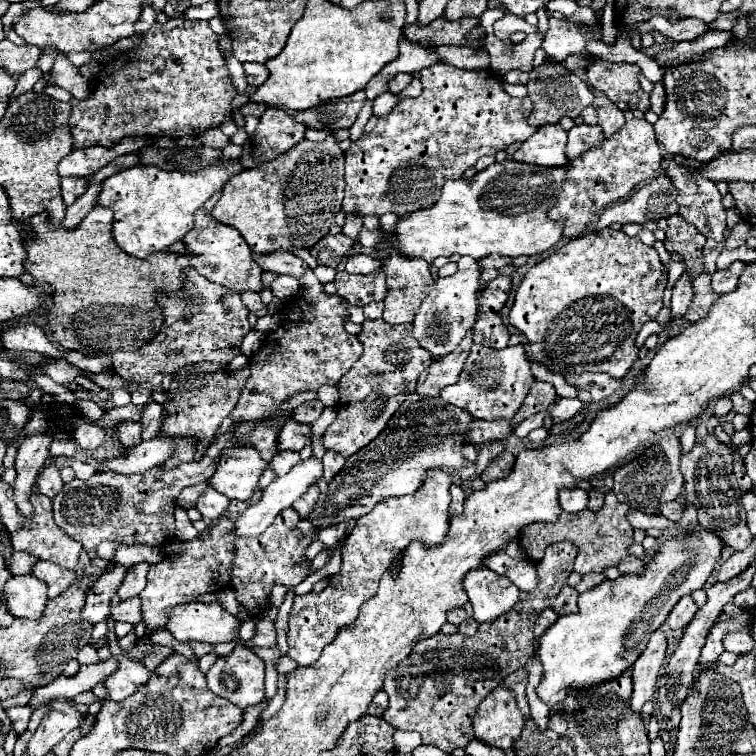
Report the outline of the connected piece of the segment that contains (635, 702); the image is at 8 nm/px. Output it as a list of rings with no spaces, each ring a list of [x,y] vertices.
[[[656,630],[648,640],[646,650],[632,666],[634,690],[630,696],[630,710],[640,712],[642,706],[652,698],[664,660],[666,660],[666,636],[662,630]]]

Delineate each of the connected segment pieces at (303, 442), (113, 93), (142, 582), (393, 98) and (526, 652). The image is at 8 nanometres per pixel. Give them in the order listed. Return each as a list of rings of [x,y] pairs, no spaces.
[[[290,420],[290,424],[282,424],[282,432],[278,432],[278,450],[296,450],[300,452],[310,444],[310,426],[298,424]]]
[[[168,18],[164,24],[156,22],[146,34],[142,34],[142,40],[140,40],[138,46],[134,46],[132,50],[126,50],[126,52],[114,56],[112,60],[100,64],[100,74],[96,76],[94,84],[96,86],[94,86],[92,94],[86,100],[80,100],[72,108],[72,114],[70,114],[70,132],[72,132],[72,138],[74,138],[74,148],[86,148],[86,146],[94,146],[94,144],[112,148],[126,136],[172,136],[172,138],[180,138],[180,136],[188,136],[188,134],[196,136],[202,130],[216,128],[216,126],[220,126],[224,122],[224,118],[232,112],[232,98],[236,94],[236,88],[232,86],[232,80],[230,80],[226,64],[224,64],[224,56],[222,56],[222,52],[218,48],[218,36],[210,30],[208,22],[186,20],[186,18]]]
[[[136,564],[132,572],[126,574],[126,578],[122,580],[120,588],[118,588],[118,598],[132,598],[138,596],[142,592],[142,588],[146,586],[146,572],[148,572],[150,564]]]
[[[384,92],[380,98],[376,98],[372,112],[374,112],[376,116],[384,116],[384,114],[388,114],[388,112],[398,104],[398,102],[400,102],[400,96],[398,96],[398,94]]]
[[[558,542],[550,544],[546,548],[544,558],[536,564],[538,570],[538,586],[534,592],[520,592],[518,604],[506,612],[506,616],[500,616],[498,620],[490,624],[482,624],[478,632],[470,638],[462,636],[460,632],[456,634],[442,634],[438,632],[436,636],[420,640],[410,656],[402,660],[396,668],[392,668],[386,678],[384,678],[384,690],[390,696],[388,708],[384,712],[384,720],[392,724],[396,730],[414,730],[422,736],[422,744],[432,744],[444,752],[452,752],[454,748],[464,748],[472,738],[472,718],[476,712],[476,706],[488,696],[490,690],[494,690],[508,674],[516,672],[522,668],[532,656],[534,656],[534,622],[536,614],[540,614],[544,608],[550,608],[558,596],[558,592],[566,586],[566,580],[572,572],[572,562],[576,556],[576,546],[570,542]]]

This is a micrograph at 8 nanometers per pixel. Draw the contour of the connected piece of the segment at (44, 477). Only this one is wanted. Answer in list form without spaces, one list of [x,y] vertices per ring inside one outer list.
[[[54,464],[46,466],[46,468],[40,472],[40,476],[38,476],[38,488],[40,488],[40,492],[46,494],[48,498],[54,498],[54,496],[62,490],[62,486],[64,486],[64,482],[62,482],[60,472],[58,472],[58,468],[56,468]]]

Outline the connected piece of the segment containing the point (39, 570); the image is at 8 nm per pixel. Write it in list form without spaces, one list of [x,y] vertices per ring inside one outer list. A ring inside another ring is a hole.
[[[38,560],[36,568],[34,568],[34,576],[38,576],[40,580],[44,580],[48,584],[48,598],[60,596],[76,580],[76,572],[74,570],[58,568],[58,564],[42,562],[42,560]]]

